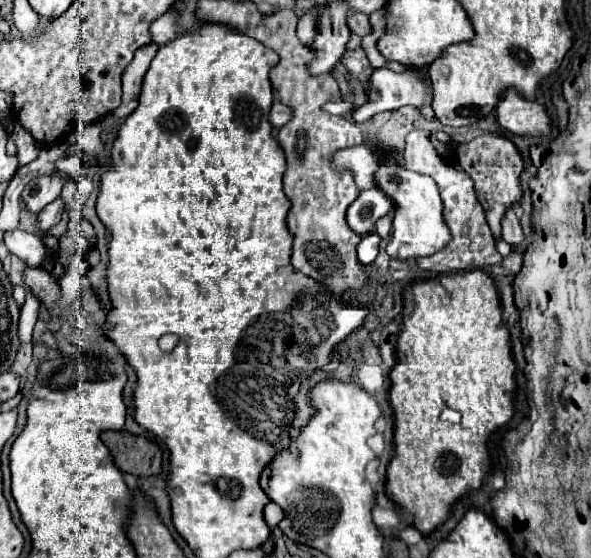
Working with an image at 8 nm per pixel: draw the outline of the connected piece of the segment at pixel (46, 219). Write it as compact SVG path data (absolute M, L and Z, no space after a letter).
M56 199L56 203L50 203L48 207L44 207L40 213L38 213L38 219L36 219L36 229L40 233L46 233L52 225L56 225L60 221L60 215L64 211L64 201L62 199Z

